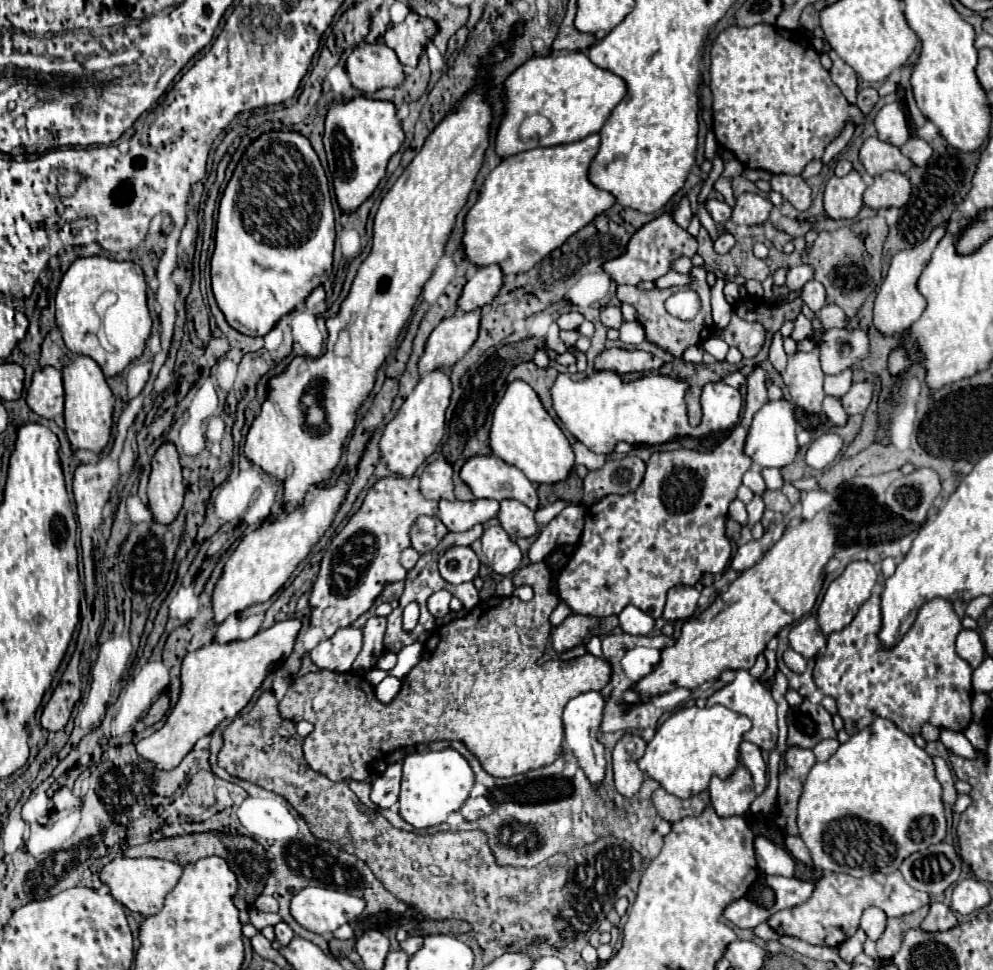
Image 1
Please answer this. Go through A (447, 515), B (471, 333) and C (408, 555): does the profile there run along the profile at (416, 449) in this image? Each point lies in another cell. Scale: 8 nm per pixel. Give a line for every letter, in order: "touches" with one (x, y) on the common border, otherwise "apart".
A: apart
B: touches (436, 368)
C: apart

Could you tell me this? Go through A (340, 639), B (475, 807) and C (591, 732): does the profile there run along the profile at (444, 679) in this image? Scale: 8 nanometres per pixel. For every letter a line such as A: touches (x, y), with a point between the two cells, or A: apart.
A: touches (335, 671)
B: apart
C: touches (564, 709)

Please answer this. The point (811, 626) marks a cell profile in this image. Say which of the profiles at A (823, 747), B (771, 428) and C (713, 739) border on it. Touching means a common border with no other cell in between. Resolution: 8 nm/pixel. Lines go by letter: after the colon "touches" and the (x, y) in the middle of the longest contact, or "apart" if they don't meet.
A: apart
B: apart
C: apart

